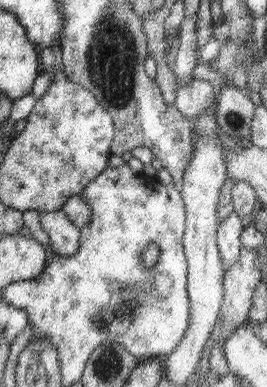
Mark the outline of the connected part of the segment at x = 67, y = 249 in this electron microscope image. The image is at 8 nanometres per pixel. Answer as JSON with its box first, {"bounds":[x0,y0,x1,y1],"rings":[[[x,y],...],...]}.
{"bounds":[40,209,81,259],"rings":[[[62,209],[40,212],[40,225],[50,240],[50,251],[54,259],[59,256],[73,256],[80,246],[81,231],[72,224]]]}

